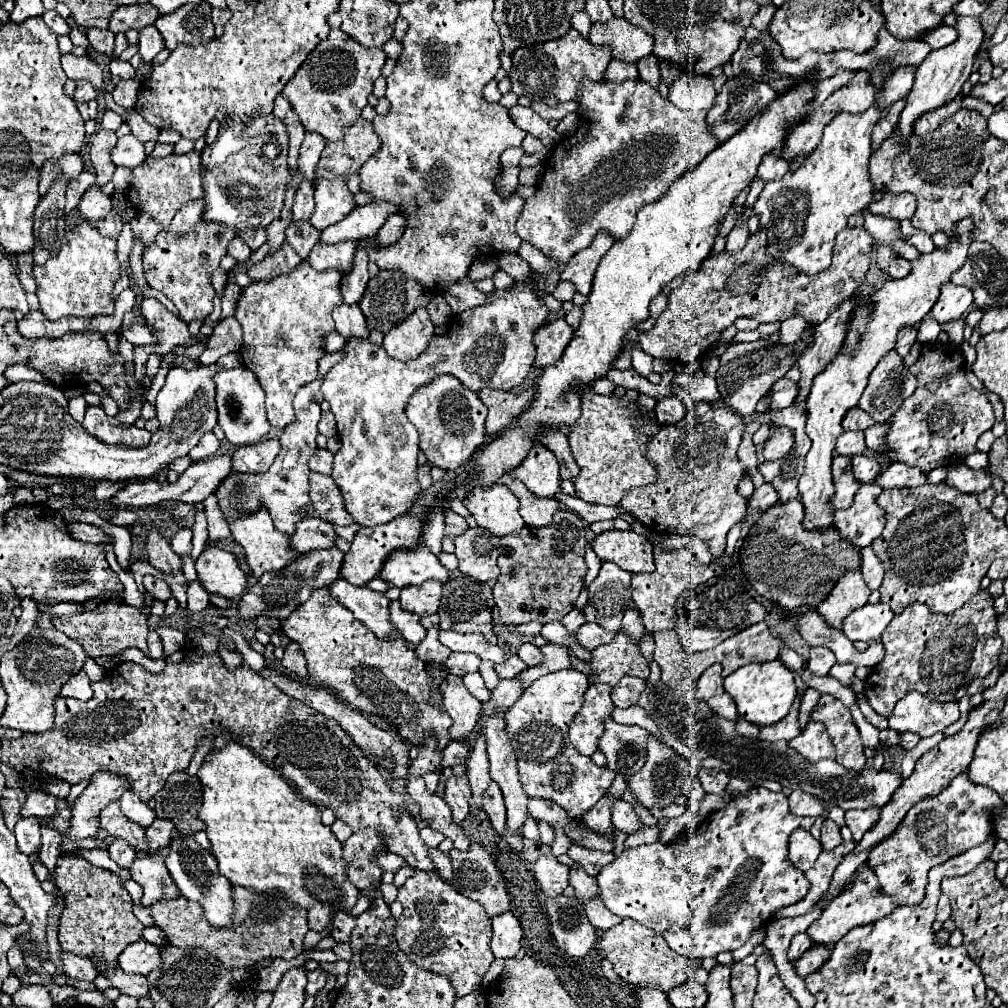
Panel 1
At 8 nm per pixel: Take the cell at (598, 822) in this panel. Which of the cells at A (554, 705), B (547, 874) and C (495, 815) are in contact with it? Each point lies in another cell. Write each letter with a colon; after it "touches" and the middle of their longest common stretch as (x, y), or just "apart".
A: touches (594, 804)
B: apart
C: apart

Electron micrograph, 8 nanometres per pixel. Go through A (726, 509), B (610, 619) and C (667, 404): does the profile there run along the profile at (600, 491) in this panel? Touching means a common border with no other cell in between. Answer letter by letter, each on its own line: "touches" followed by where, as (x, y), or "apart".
A: touches (649, 460)
B: apart
C: touches (656, 420)

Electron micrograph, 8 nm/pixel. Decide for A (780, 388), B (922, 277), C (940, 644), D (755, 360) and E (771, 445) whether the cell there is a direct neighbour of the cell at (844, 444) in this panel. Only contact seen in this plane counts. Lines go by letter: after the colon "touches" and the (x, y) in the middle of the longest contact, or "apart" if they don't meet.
A: apart
B: touches (836, 442)
C: apart
D: apart
E: apart

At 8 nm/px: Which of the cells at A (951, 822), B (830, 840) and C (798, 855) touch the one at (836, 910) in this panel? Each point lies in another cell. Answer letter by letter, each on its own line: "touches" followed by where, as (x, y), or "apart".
A: touches (881, 886)
B: apart
C: apart

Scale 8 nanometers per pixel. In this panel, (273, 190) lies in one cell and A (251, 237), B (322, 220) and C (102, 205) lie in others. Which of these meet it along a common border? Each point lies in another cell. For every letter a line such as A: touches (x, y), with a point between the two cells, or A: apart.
A: touches (251, 227)
B: apart
C: apart

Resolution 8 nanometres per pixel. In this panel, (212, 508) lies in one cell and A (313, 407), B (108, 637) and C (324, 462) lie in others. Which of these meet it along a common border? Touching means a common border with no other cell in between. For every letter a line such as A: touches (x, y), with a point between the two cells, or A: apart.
A: touches (220, 508)
B: apart
C: apart

